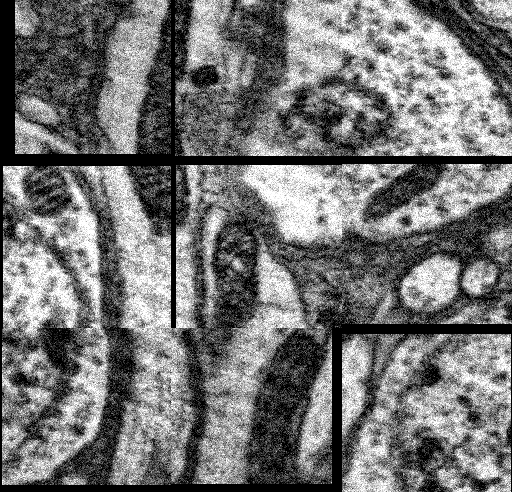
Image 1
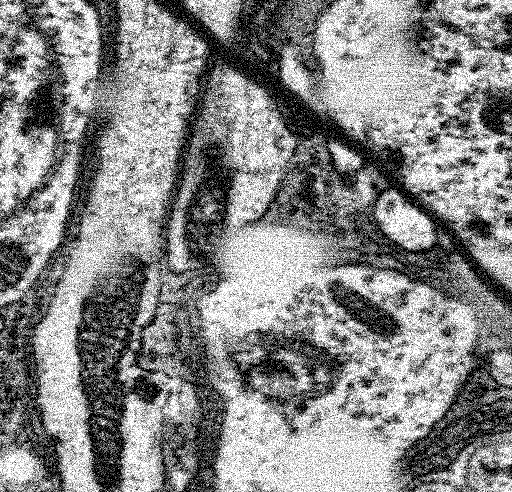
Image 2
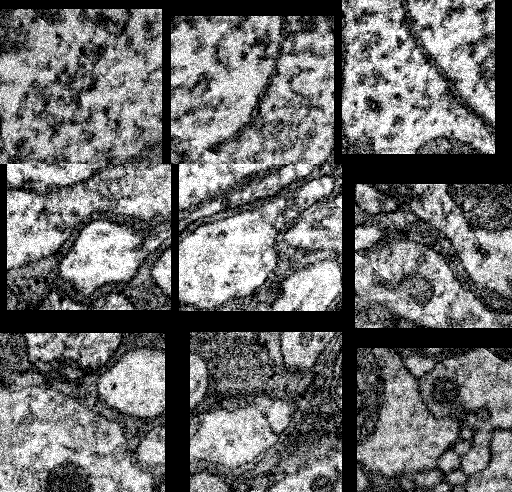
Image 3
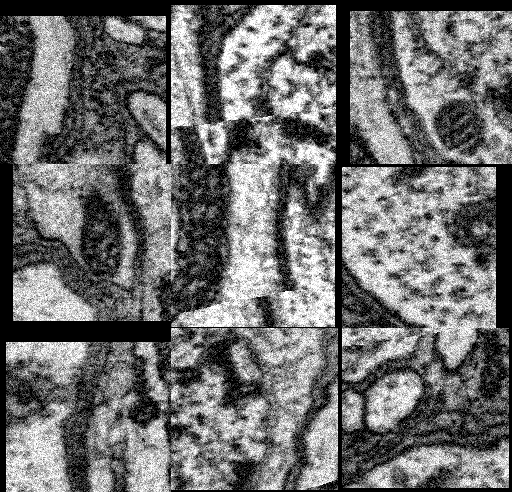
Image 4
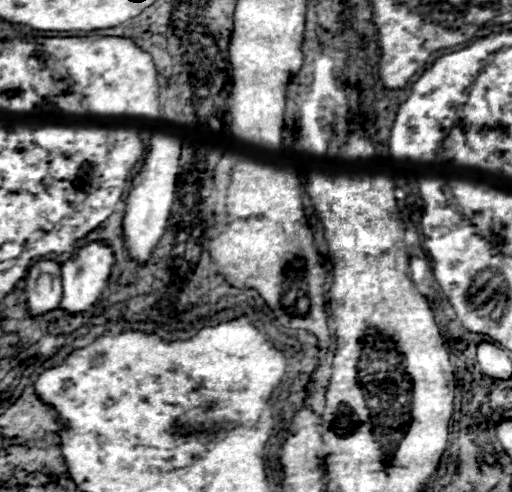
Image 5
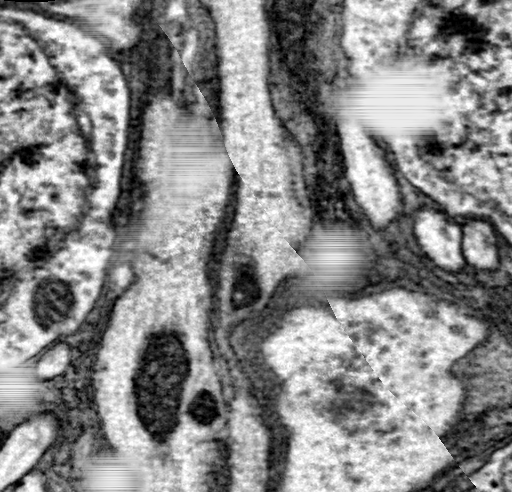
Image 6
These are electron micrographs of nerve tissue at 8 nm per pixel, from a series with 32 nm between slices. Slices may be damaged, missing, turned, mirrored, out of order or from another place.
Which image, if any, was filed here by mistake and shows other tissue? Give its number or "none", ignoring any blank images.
3

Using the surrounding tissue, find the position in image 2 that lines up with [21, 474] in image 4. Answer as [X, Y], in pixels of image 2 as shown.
[270, 447]

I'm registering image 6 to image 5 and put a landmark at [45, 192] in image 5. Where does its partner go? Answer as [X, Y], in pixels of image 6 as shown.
[473, 156]

